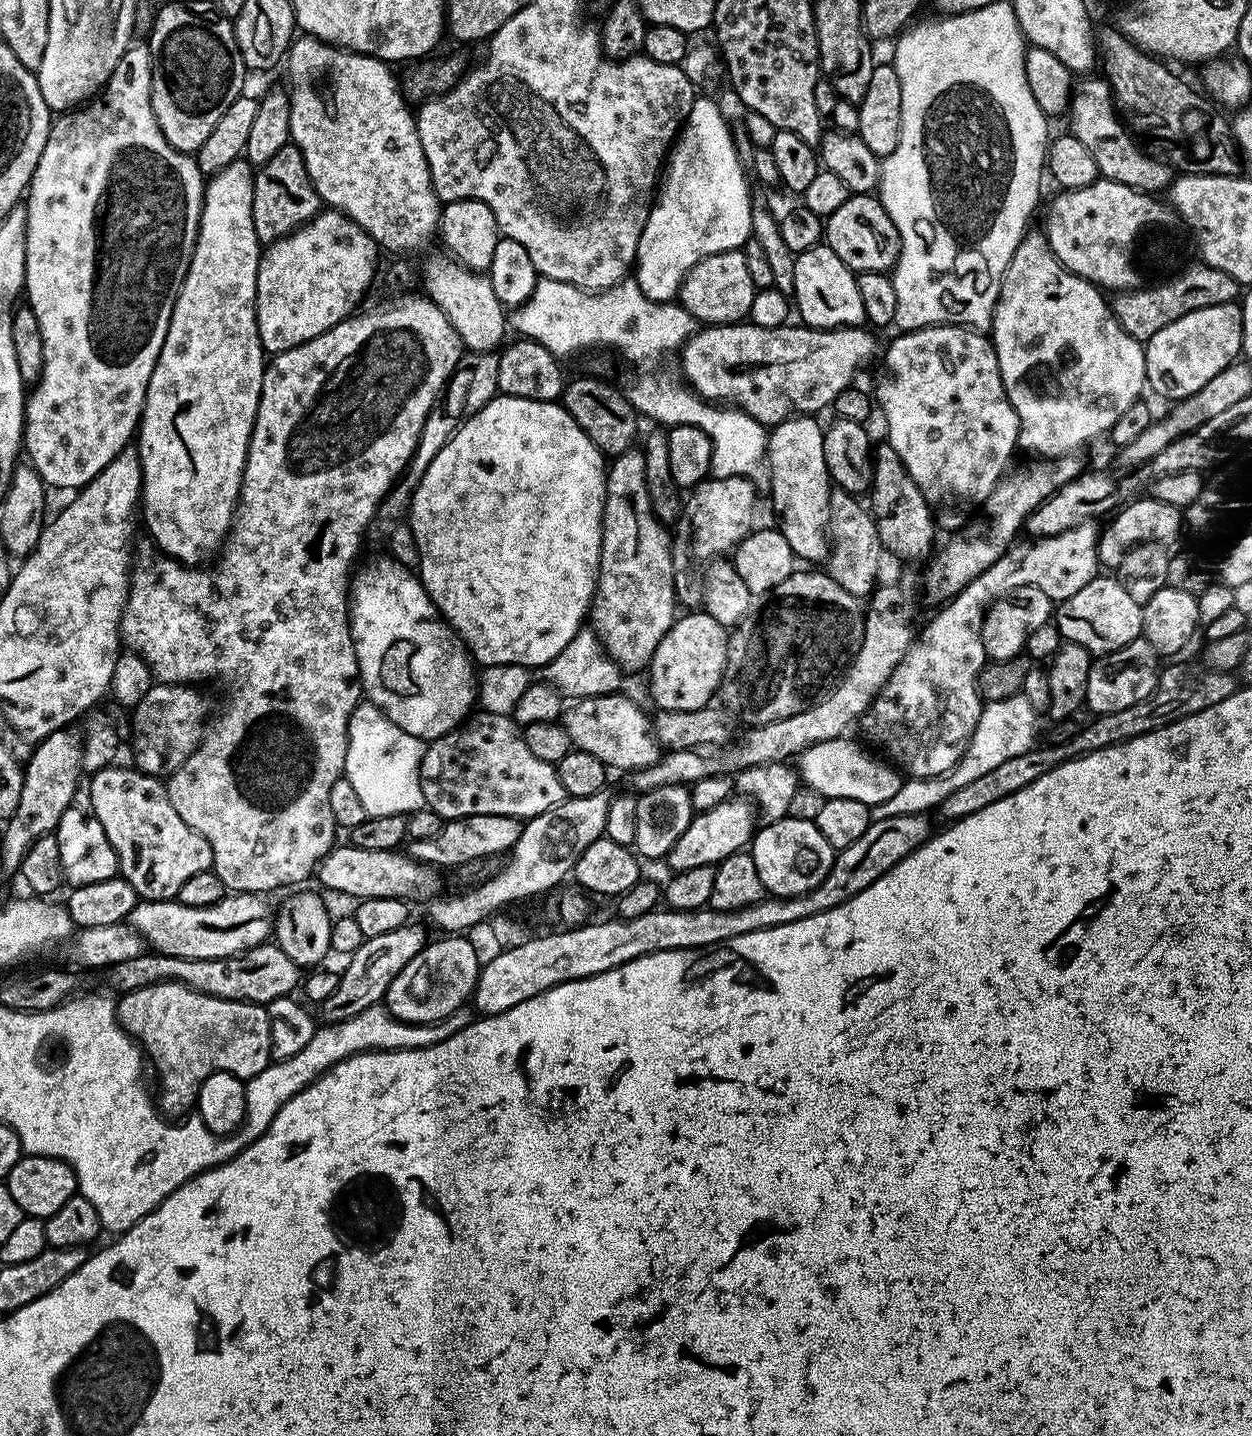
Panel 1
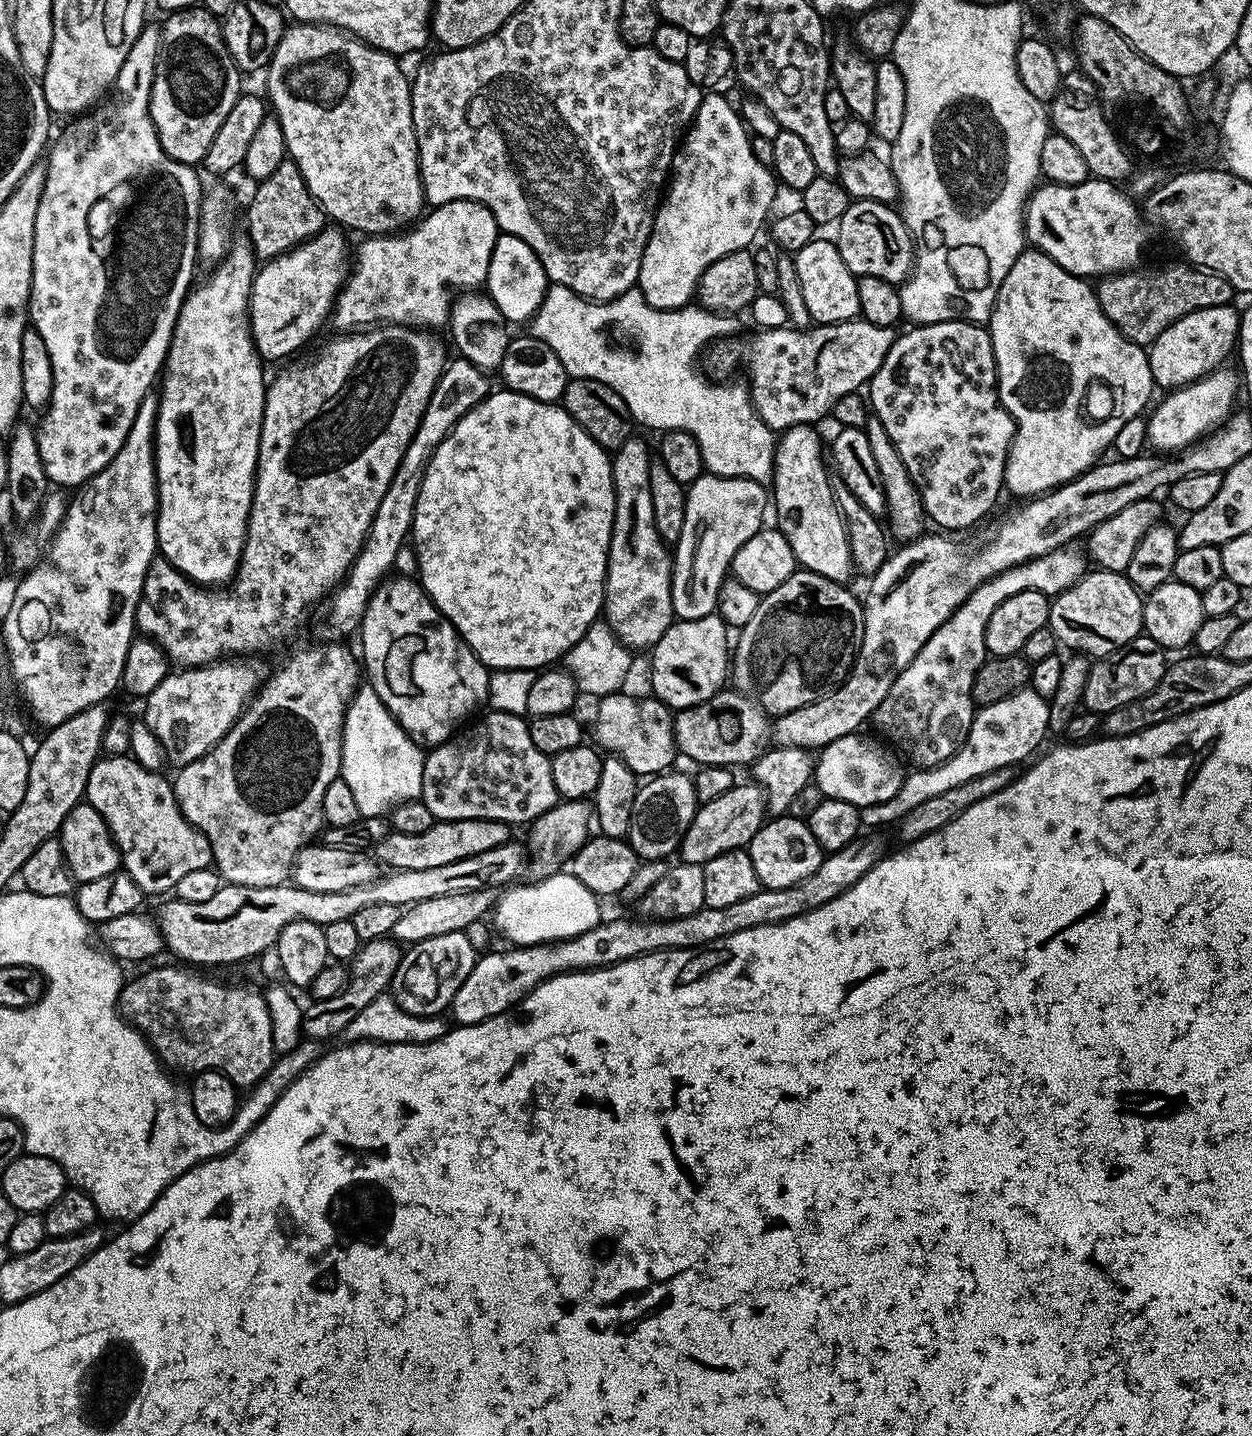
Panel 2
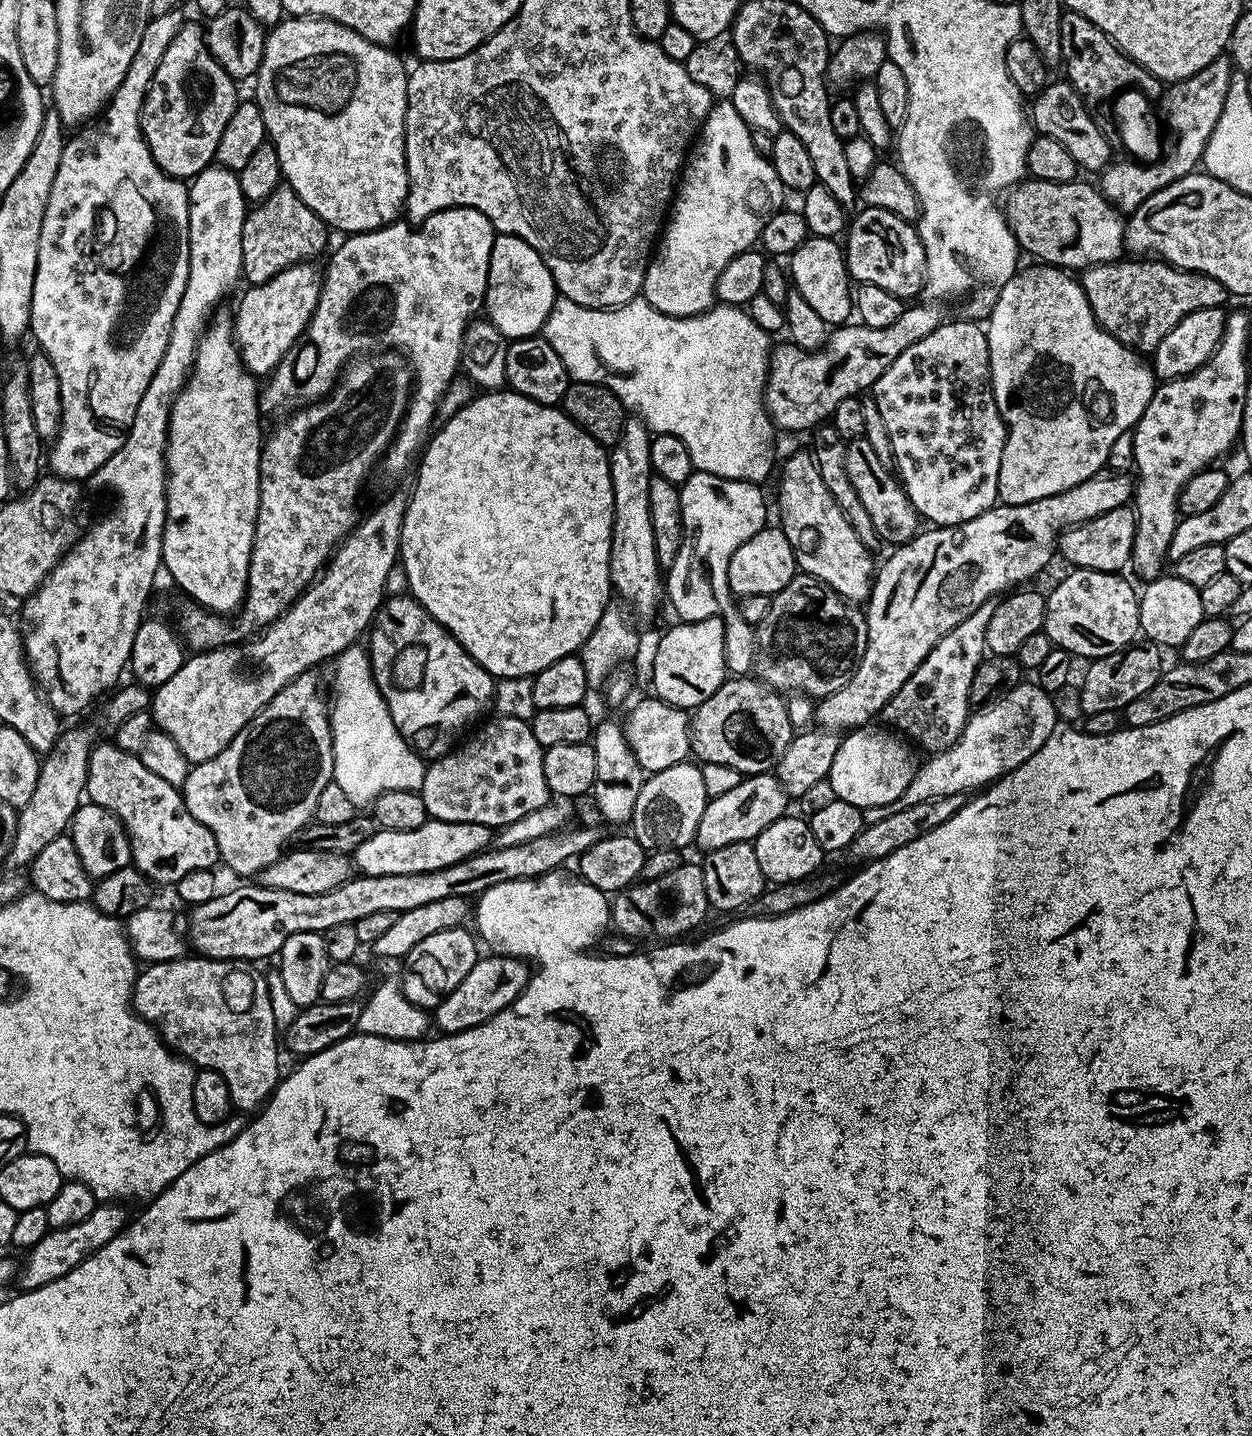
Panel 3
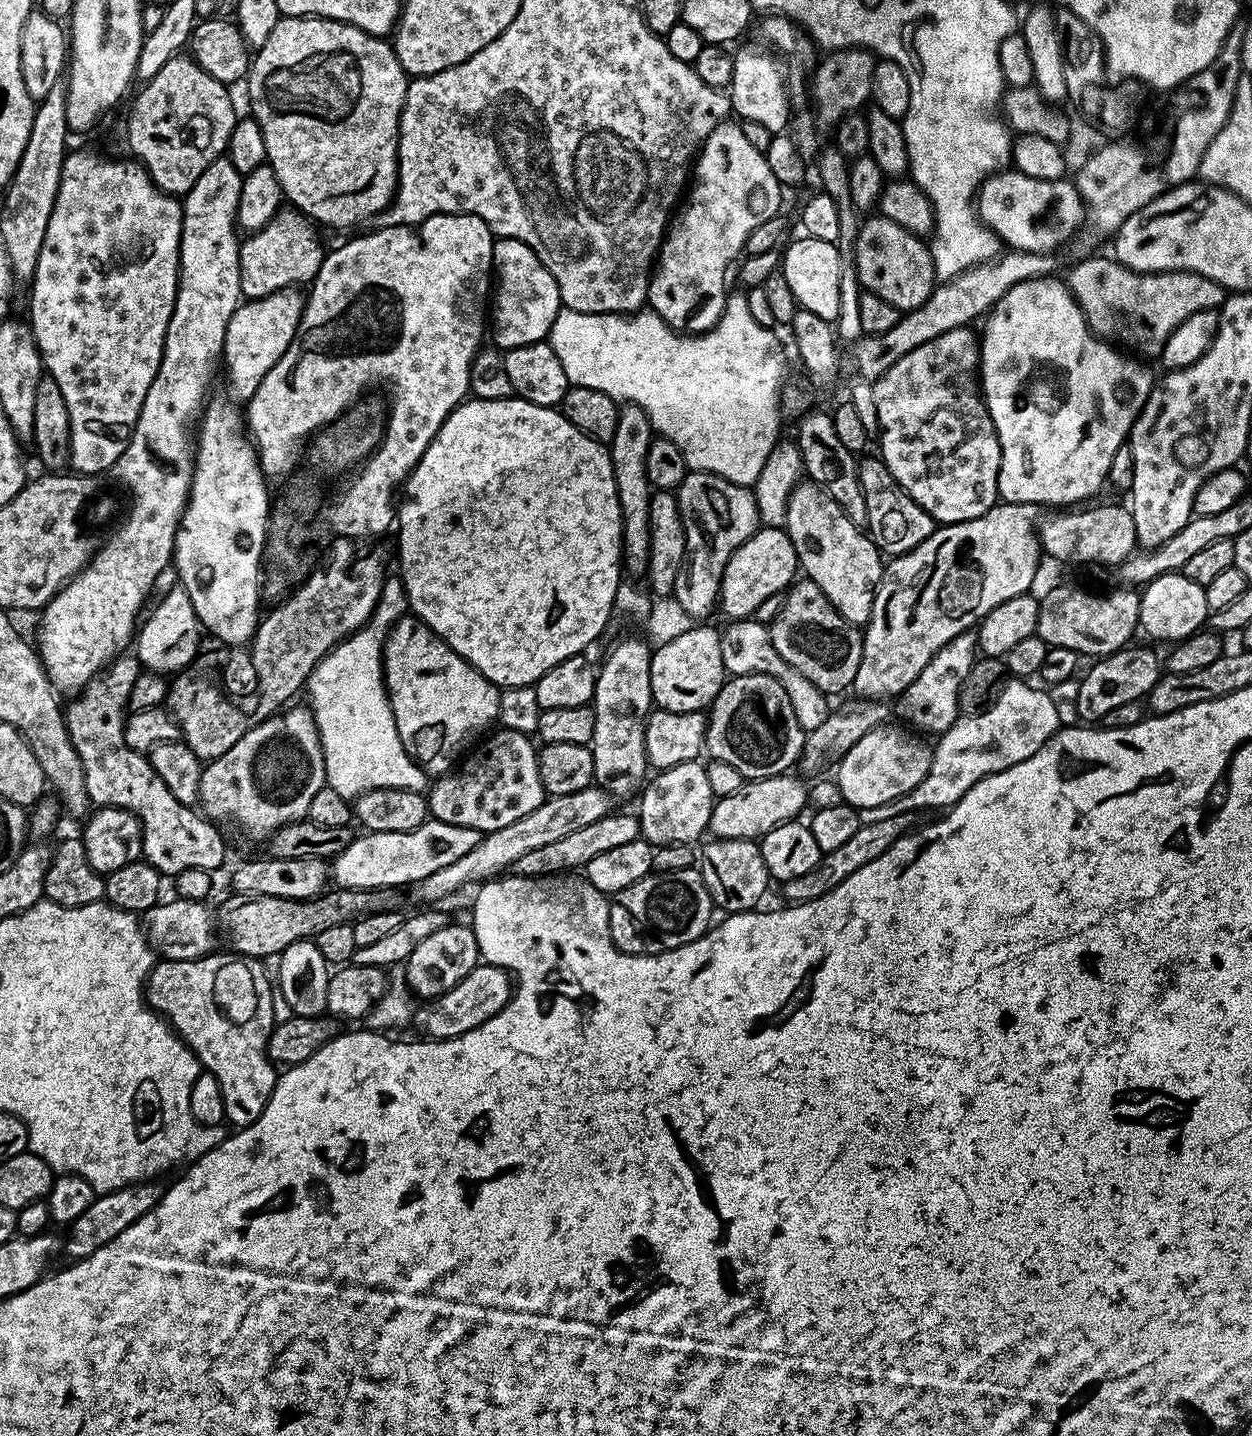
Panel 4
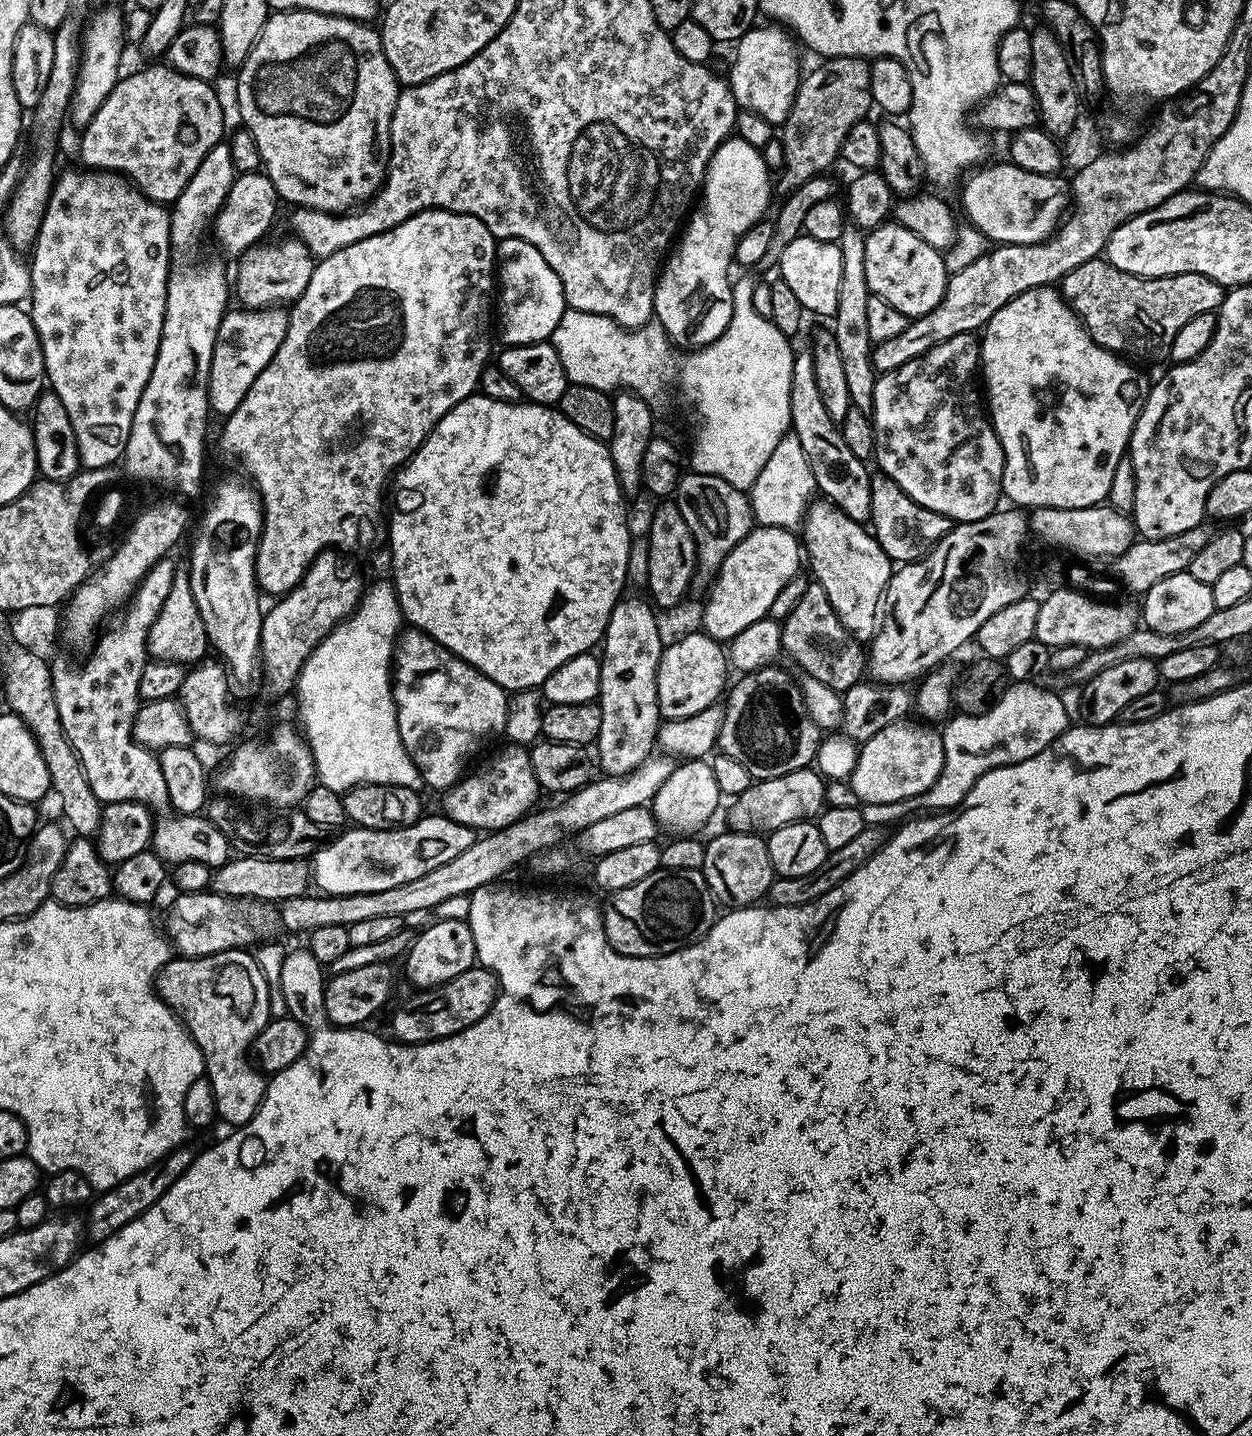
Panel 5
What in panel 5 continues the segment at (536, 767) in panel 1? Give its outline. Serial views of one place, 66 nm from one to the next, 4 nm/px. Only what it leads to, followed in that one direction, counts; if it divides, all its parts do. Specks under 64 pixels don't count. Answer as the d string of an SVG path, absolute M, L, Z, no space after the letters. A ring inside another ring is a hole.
M509 743L509 748L500 748L489 760L484 760L476 769L469 771L467 775L456 781L451 788L443 793L444 808L443 815L448 819L458 822L462 826L473 830L495 830L508 826L524 816L529 811L530 802L534 796L541 795L542 789L538 781L535 780L531 770L529 749L519 743Z

